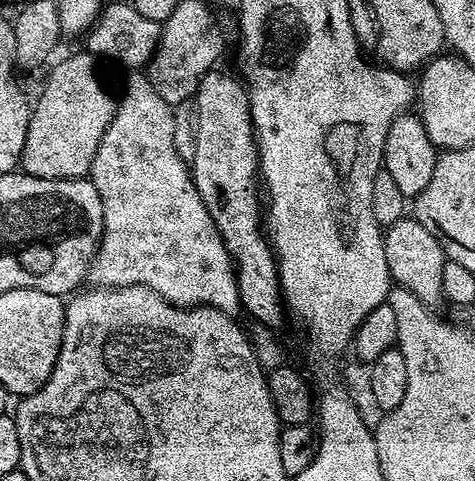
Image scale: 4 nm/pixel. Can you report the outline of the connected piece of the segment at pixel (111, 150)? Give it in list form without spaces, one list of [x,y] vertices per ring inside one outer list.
[[[133,74],[130,76],[133,77],[126,82],[125,93],[119,96],[116,101],[117,109],[113,115],[111,126],[107,126],[107,130],[99,142],[99,150],[95,150],[93,165],[89,167],[89,176],[95,190],[99,190],[99,198],[103,202],[103,226],[105,229],[101,235],[101,245],[98,246],[97,253],[93,255],[93,264],[89,268],[88,279],[93,280],[94,285],[102,288],[147,286],[147,290],[155,290],[155,294],[159,294],[159,298],[163,298],[180,308],[200,308],[204,306],[206,308],[218,308],[220,312],[236,313],[241,299],[237,289],[237,273],[233,271],[233,260],[229,257],[227,246],[223,242],[211,214],[207,214],[207,206],[203,206],[203,198],[199,198],[199,190],[193,185],[190,165],[185,164],[183,158],[179,158],[179,154],[175,154],[174,105],[163,102],[163,98],[159,98],[159,90],[155,90],[155,86],[151,86],[148,75]]]

